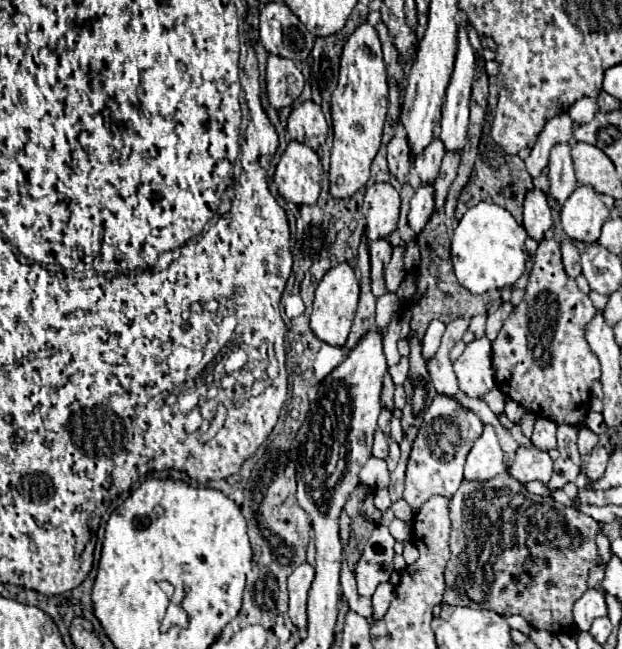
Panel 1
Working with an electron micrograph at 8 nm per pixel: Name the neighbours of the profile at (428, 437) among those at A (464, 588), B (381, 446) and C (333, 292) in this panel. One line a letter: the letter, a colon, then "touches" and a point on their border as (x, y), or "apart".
A: touches (457, 489)
B: apart
C: apart

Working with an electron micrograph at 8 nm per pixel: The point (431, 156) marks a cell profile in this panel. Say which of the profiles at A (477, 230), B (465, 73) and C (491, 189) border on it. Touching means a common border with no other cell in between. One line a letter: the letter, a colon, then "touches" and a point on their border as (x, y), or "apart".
A: apart
B: touches (441, 140)
C: apart

